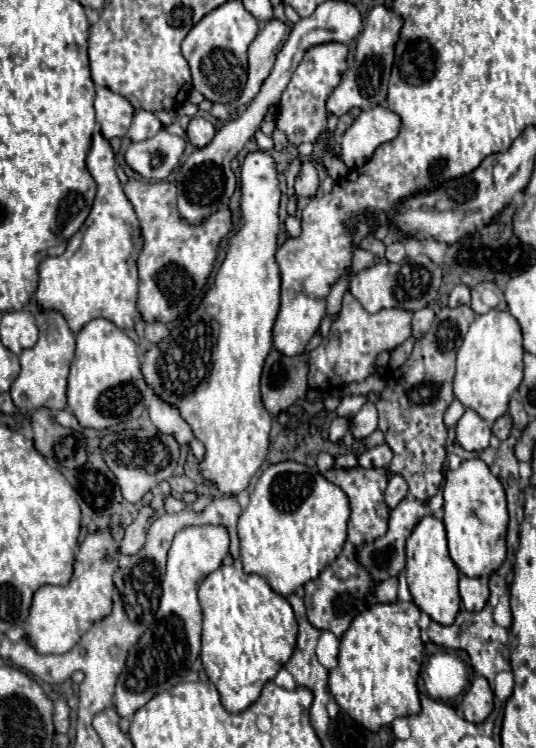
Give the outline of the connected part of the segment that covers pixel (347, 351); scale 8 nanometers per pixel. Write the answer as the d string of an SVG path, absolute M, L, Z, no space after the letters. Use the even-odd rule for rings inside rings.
M346 292L342 300L342 310L338 312L338 318L332 320L330 334L318 348L308 354L308 386L320 392L332 392L334 388L340 388L344 384L366 380L370 374L376 372L374 364L380 352L392 352L406 338L410 338L410 322L412 312L406 310L380 310L376 314L368 314L360 306L360 302L350 292Z

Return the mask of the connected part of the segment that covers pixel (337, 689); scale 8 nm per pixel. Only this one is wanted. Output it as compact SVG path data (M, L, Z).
M392 602L392 604L374 604L368 612L360 614L352 622L352 626L344 632L340 640L338 666L330 672L330 694L338 702L338 706L366 730L376 732L386 724L392 724L400 716L416 716L420 712L420 696L416 678L420 674L422 650L424 644L420 640L420 610L414 602Z

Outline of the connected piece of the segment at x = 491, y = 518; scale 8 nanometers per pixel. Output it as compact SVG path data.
M472 458L456 470L446 472L444 482L444 526L448 534L450 558L458 570L470 578L490 576L506 558L506 528L508 510L506 494L500 480L480 460Z

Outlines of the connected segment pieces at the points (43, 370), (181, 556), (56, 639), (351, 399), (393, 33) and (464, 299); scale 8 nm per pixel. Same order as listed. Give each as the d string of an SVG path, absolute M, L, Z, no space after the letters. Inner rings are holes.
M44 310L42 322L38 322L38 342L20 354L20 374L10 388L10 396L18 412L32 412L36 406L48 406L50 410L66 408L66 378L70 360L74 358L74 334L68 328L64 316L56 310Z
M204 524L188 526L180 530L168 552L166 578L162 582L160 608L156 612L156 622L140 642L130 650L124 672L116 684L116 710L120 716L128 718L138 708L142 708L152 696L176 686L200 656L200 628L202 628L202 610L198 604L198 586L200 582L220 568L224 556L228 554L230 538L224 526Z
M110 530L88 534L80 544L74 576L68 586L42 586L34 594L30 616L26 620L26 632L34 648L42 654L64 654L78 644L82 634L98 620L112 612L112 592L114 592L114 570L118 562L118 544Z
M348 396L348 398L342 398L336 414L338 414L338 416L344 416L344 418L352 418L352 416L362 408L362 404L364 404L366 400L368 400L368 398L364 398L364 396Z
M374 6L368 14L364 30L358 36L356 60L326 102L328 112L342 116L352 108L372 108L386 100L390 68L394 62L394 44L398 36L400 36L400 18L396 18L396 14L392 14L392 10L386 6Z
M458 284L458 286L450 292L450 300L448 300L448 306L450 306L450 308L462 306L462 304L470 304L470 288L468 288L466 284Z

